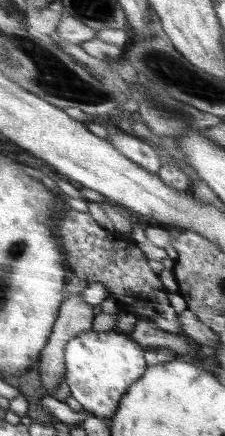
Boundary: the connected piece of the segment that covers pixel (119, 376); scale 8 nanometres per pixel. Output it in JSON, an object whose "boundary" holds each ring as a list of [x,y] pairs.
{"boundary":[[[116,329],[109,331],[88,330],[74,338],[66,351],[67,378],[71,386],[72,395],[85,405],[85,410],[92,412],[98,418],[114,418],[121,410],[122,400],[129,390],[149,371],[149,363],[146,358],[147,349],[132,335],[118,332]]]}

